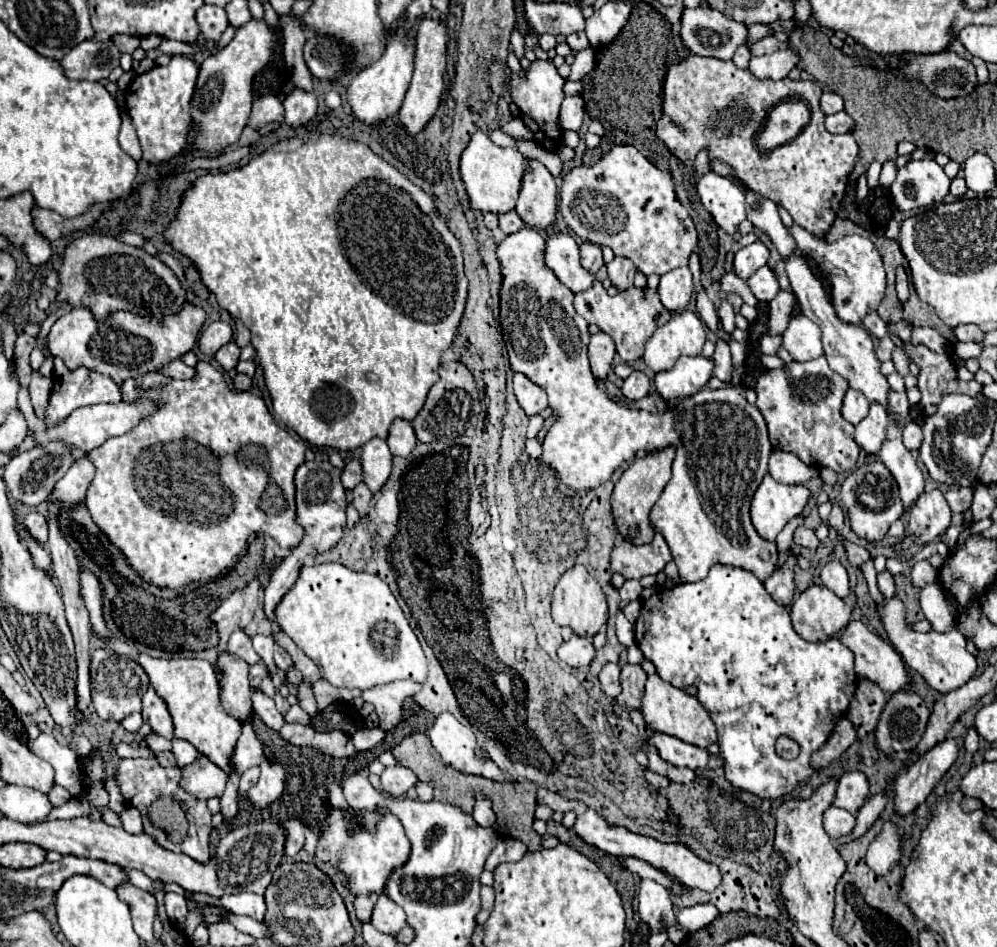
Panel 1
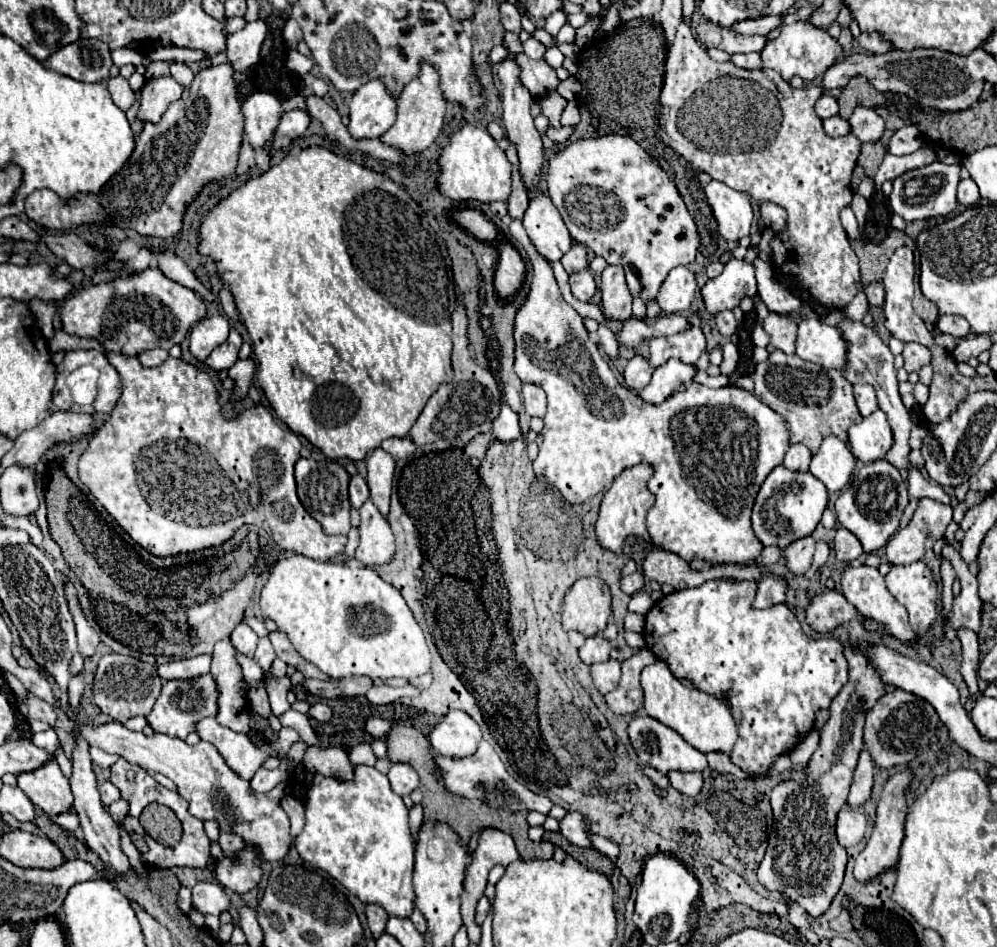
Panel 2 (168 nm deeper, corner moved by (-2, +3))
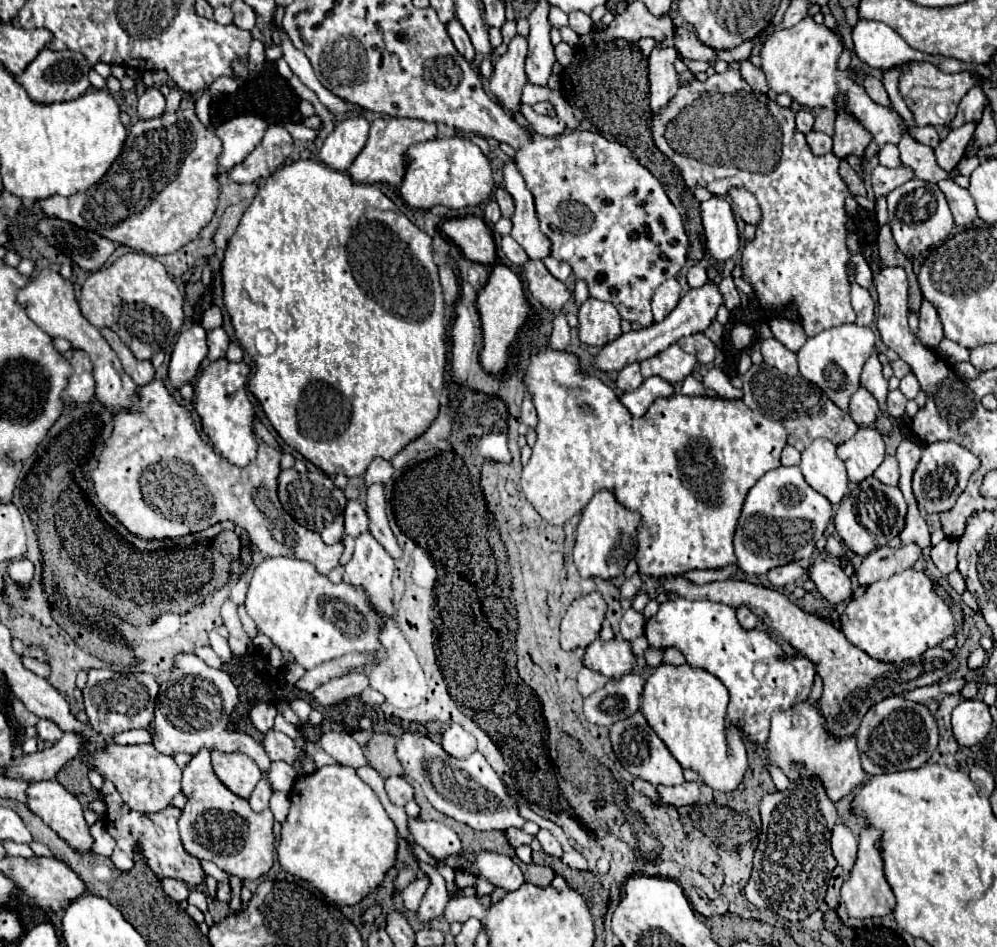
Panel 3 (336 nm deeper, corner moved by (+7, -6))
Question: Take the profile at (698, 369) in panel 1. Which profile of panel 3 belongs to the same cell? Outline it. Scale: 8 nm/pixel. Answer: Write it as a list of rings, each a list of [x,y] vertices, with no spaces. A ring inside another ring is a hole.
[[[657,376],[647,378],[637,390],[623,394],[619,400],[621,404],[635,416],[643,416],[647,412],[647,408],[657,400],[657,398],[669,398],[673,394],[673,386]]]

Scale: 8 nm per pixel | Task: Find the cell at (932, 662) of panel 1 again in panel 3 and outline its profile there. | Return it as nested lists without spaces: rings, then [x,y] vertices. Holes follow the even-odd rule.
[[[823,560],[819,564],[809,566],[809,578],[815,582],[817,592],[829,600],[831,604],[839,606],[847,600],[851,600],[851,580],[845,576],[843,568],[835,560]]]

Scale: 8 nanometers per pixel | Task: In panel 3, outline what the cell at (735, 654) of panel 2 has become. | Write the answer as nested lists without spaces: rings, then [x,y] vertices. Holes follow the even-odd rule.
[[[675,598],[669,602],[663,602],[659,606],[659,612],[647,620],[645,626],[645,636],[651,646],[655,648],[679,648],[687,662],[691,666],[703,668],[717,676],[729,690],[731,702],[729,702],[729,722],[737,724],[745,738],[757,748],[761,746],[767,736],[769,736],[769,720],[771,714],[779,708],[791,708],[811,694],[813,686],[813,676],[815,676],[815,666],[811,660],[805,656],[793,656],[785,658],[783,650],[777,642],[769,638],[769,634],[761,630],[743,630],[735,618],[735,608],[719,602],[709,602],[709,600],[685,600],[685,598]]]

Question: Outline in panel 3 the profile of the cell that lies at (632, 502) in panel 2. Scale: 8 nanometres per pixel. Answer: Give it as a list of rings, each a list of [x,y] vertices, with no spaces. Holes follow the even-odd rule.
[[[597,492],[581,514],[581,522],[577,526],[573,562],[581,574],[581,578],[603,578],[611,580],[625,572],[629,560],[637,554],[637,526],[641,516],[637,512],[621,506],[611,492]]]

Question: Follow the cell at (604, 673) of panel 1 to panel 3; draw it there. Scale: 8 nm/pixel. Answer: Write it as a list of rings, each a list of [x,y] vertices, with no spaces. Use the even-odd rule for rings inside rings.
[[[581,668],[579,676],[577,676],[577,684],[579,684],[579,692],[581,696],[589,696],[593,694],[595,690],[603,688],[607,682],[607,678],[595,670],[589,670],[589,668]]]

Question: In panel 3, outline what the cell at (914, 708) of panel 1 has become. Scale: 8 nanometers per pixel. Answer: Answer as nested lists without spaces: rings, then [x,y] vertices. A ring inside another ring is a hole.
[[[889,696],[871,706],[857,730],[857,746],[861,752],[863,770],[867,774],[889,774],[899,770],[913,770],[925,764],[937,748],[939,732],[929,708],[903,696]]]

